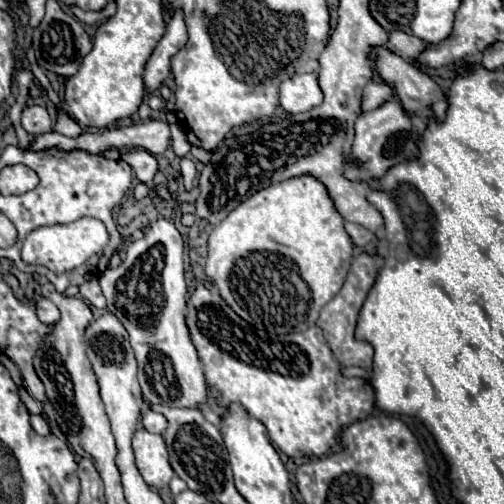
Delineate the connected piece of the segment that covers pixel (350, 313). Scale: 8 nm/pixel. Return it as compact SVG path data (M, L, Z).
M358 255L352 259L350 263L350 271L348 271L348 277L340 289L340 293L324 305L324 309L320 311L320 317L316 321L316 325L324 331L324 339L328 341L330 349L332 349L332 355L336 357L336 361L344 367L350 367L350 365L356 365L356 367L362 367L366 373L372 371L372 355L374 355L374 349L364 343L364 341L356 341L354 339L354 327L356 327L356 319L358 319L358 313L360 313L360 307L370 291L370 287L374 285L374 279L376 279L376 273L378 269L382 267L382 259L378 255Z

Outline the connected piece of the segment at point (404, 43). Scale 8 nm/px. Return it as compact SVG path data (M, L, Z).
M388 31L386 47L392 49L396 55L404 57L406 61L414 61L426 49L426 43L404 31Z

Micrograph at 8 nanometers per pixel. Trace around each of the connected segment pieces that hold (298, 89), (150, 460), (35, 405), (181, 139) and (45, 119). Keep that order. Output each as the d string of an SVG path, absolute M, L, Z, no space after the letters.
M314 73L292 75L290 79L280 83L278 89L280 107L288 113L304 113L310 107L322 103L322 91L318 87L318 79Z
M144 429L136 431L132 447L134 447L138 471L142 473L144 481L154 489L168 487L174 469L170 467L168 449L162 435L154 435Z
M20 389L20 397L22 397L24 405L28 407L28 411L30 411L32 415L42 415L42 417L44 417L44 407L42 407L36 399L32 399L32 397L26 393L26 389Z
M178 123L170 125L170 133L172 133L172 149L176 155L186 155L190 151L190 143L186 141L186 133L180 129Z
M38 105L24 107L24 111L22 111L22 127L28 133L54 131L54 125L52 125L52 119L50 119L48 111L44 107L38 107Z

